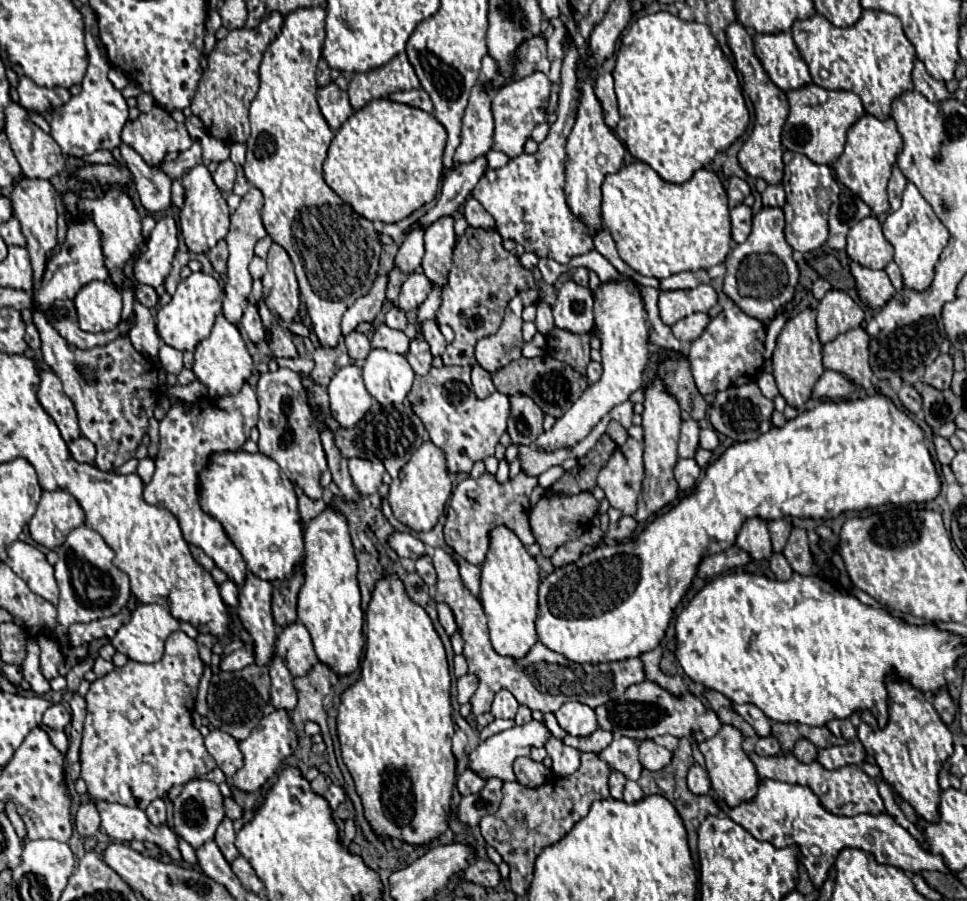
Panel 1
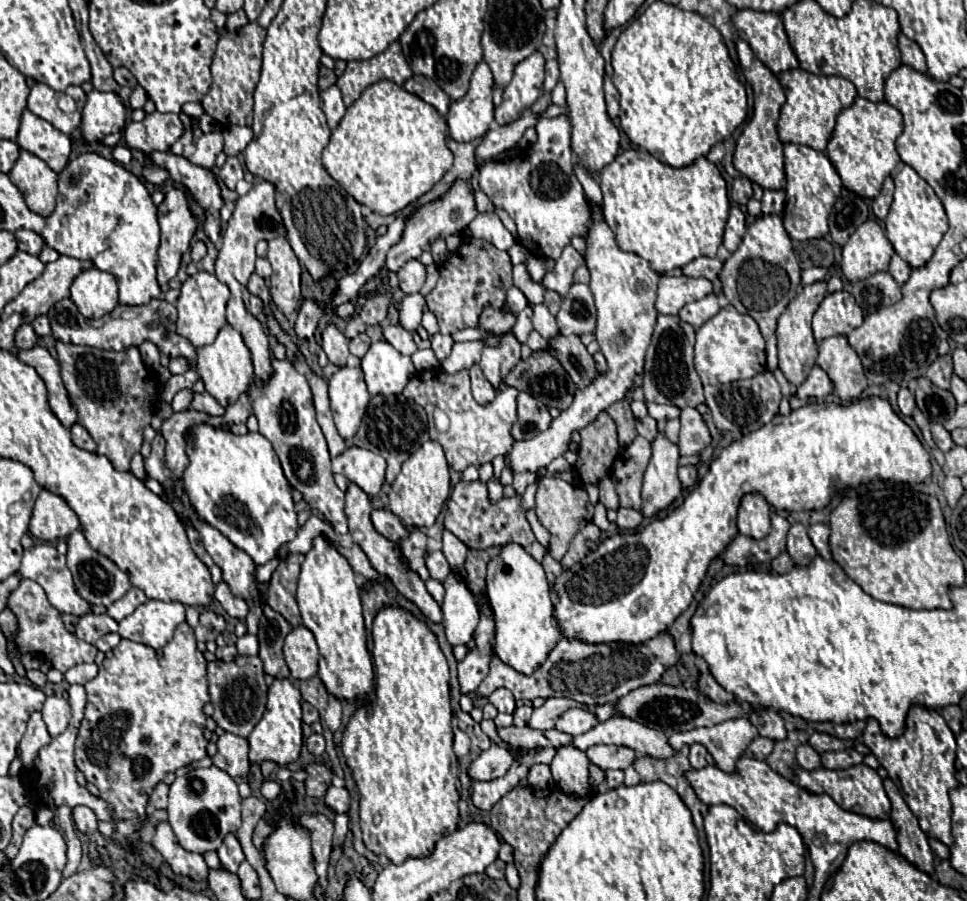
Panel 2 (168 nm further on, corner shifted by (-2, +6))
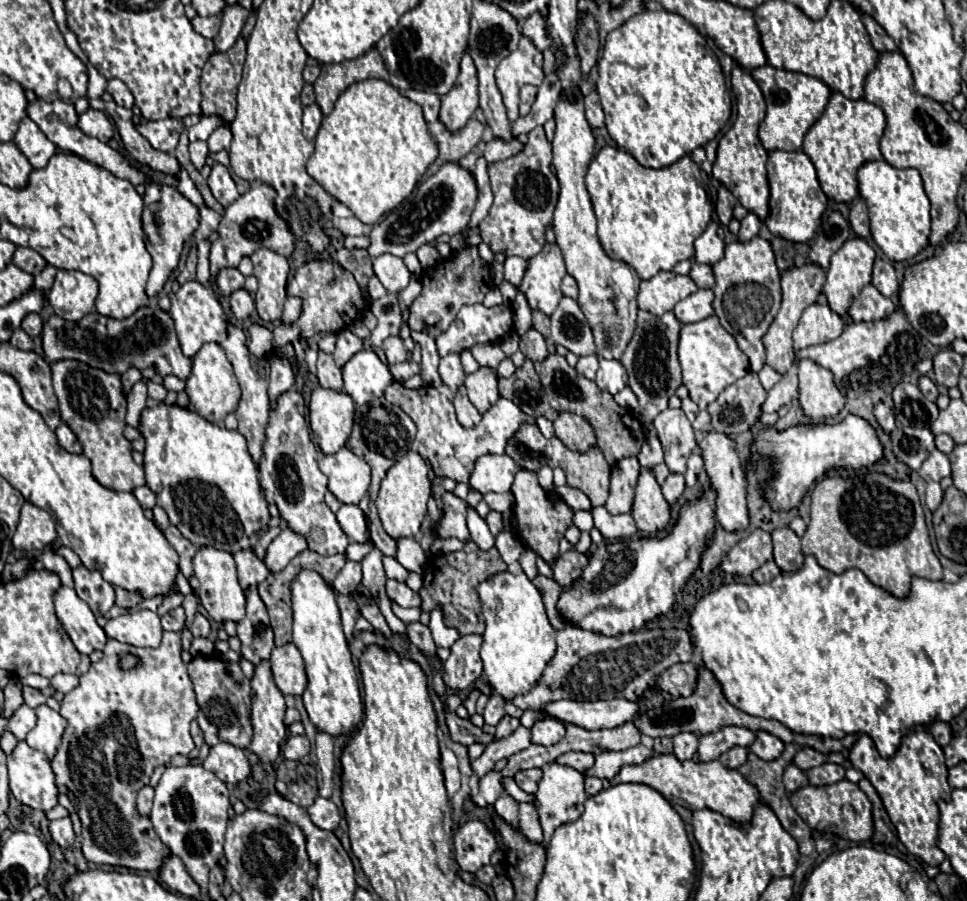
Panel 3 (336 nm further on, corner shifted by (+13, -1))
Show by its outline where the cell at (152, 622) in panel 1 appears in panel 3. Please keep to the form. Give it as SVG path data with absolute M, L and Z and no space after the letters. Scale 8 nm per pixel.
M138 610L134 614L122 614L118 618L112 618L104 626L104 632L108 638L132 646L156 648L162 640L160 616L152 610Z

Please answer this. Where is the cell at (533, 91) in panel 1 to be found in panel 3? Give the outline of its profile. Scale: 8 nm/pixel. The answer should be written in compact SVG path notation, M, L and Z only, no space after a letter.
M528 36L520 38L520 44L514 52L510 52L496 68L496 86L504 98L504 106L508 110L510 122L518 118L520 104L520 88L526 84L540 86L544 80L542 68L538 68L532 58L536 54L536 46Z

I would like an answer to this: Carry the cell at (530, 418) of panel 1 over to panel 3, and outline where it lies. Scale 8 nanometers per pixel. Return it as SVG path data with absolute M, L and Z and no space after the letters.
M524 424L520 428L520 432L516 432L516 436L508 442L506 454L524 470L530 472L538 472L542 466L550 466L550 468L562 468L566 478L568 478L568 486L570 488L578 488L582 490L592 506L604 506L606 498L608 498L608 486L610 486L610 466L602 456L602 450L598 446L588 448L586 452L574 452L570 448L566 448L556 436L554 438L544 438L542 432L538 430L536 424Z

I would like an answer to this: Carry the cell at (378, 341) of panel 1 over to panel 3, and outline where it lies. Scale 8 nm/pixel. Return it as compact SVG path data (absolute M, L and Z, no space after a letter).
M388 336L384 340L384 352L388 358L388 364L400 364L408 358L408 352L402 346L402 340L398 336Z

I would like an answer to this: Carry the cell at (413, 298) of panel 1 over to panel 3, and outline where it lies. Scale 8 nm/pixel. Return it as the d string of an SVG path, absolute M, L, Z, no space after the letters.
M382 254L372 262L374 262L376 276L380 278L380 282L384 284L384 288L388 292L396 294L396 292L400 292L400 290L404 290L408 286L410 270L402 262L402 258L398 258L394 254Z

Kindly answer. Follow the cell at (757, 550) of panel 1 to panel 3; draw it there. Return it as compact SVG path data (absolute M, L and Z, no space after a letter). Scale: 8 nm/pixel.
M708 432L704 440L698 444L704 458L704 470L710 480L710 488L716 492L716 520L724 526L724 530L740 530L748 526L748 508L746 508L746 476L744 466L736 450L736 442L720 432Z

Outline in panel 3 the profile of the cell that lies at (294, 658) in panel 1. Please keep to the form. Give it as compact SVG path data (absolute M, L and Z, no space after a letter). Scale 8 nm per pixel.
M294 644L274 648L270 662L272 662L274 682L280 688L280 692L290 696L302 696L308 680L306 680L304 660L300 656L300 650Z

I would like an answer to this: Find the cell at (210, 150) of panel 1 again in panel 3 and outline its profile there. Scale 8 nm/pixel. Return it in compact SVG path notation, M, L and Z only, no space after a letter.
M196 140L196 142L190 144L190 158L192 158L192 164L194 164L198 170L202 170L206 156L208 156L208 146L206 146L206 142Z

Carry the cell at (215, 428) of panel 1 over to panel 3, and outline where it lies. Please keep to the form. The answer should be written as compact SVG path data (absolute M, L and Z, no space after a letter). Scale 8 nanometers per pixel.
M200 548L194 556L194 576L200 580L200 602L208 616L218 622L240 622L244 620L244 590L236 576L236 562L230 552L216 550L216 548Z

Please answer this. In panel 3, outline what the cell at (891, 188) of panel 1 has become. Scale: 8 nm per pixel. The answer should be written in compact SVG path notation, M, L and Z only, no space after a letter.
M864 200L854 202L848 220L858 238L870 238L870 222L868 222L868 210L866 210Z

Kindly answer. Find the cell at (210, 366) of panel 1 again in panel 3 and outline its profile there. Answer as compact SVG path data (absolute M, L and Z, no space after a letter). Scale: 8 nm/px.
M208 342L200 348L200 352L192 358L194 368L190 378L186 380L186 392L190 396L192 408L204 416L208 422L222 422L230 412L236 410L240 402L240 386L236 380L236 374L232 372L232 364L228 362L224 350L216 342Z

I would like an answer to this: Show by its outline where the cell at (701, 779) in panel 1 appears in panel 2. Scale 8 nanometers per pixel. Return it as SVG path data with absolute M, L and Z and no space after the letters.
M691 745L691 753L689 753L689 761L693 769L703 769L707 767L707 749L703 749L703 745Z

